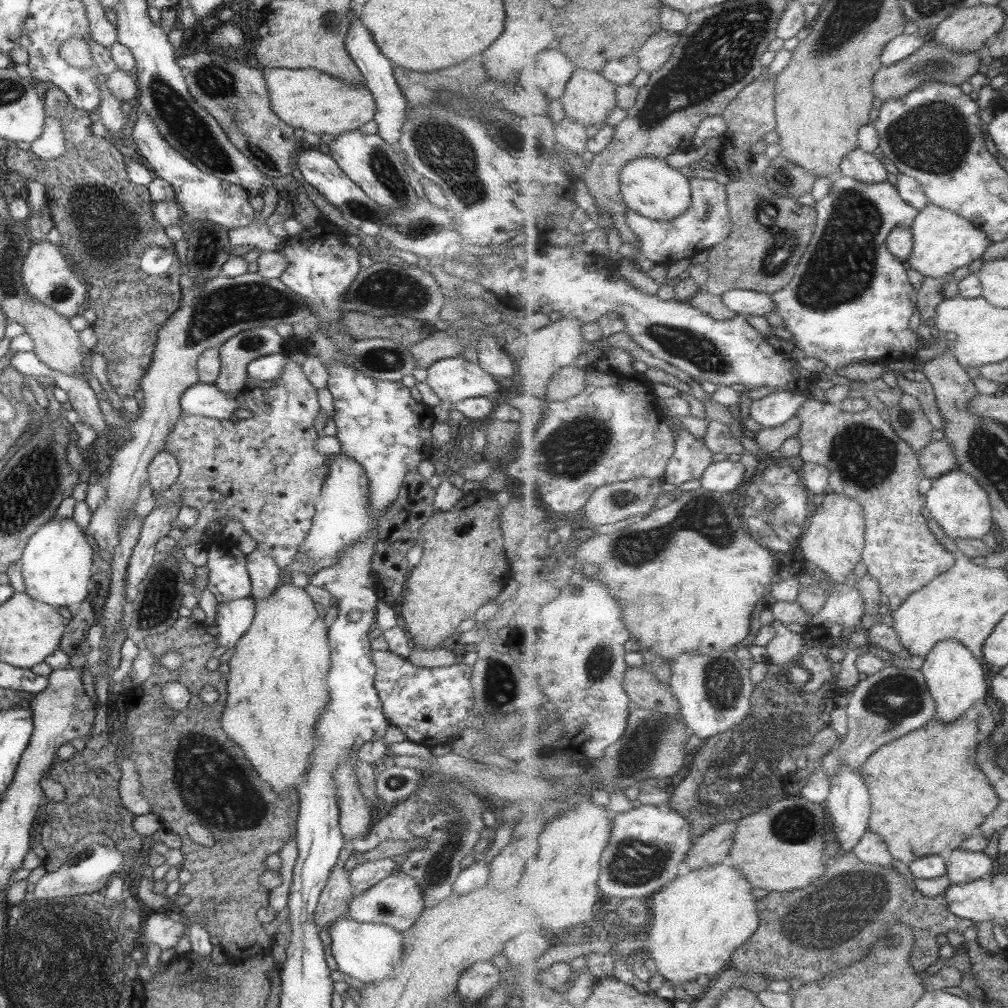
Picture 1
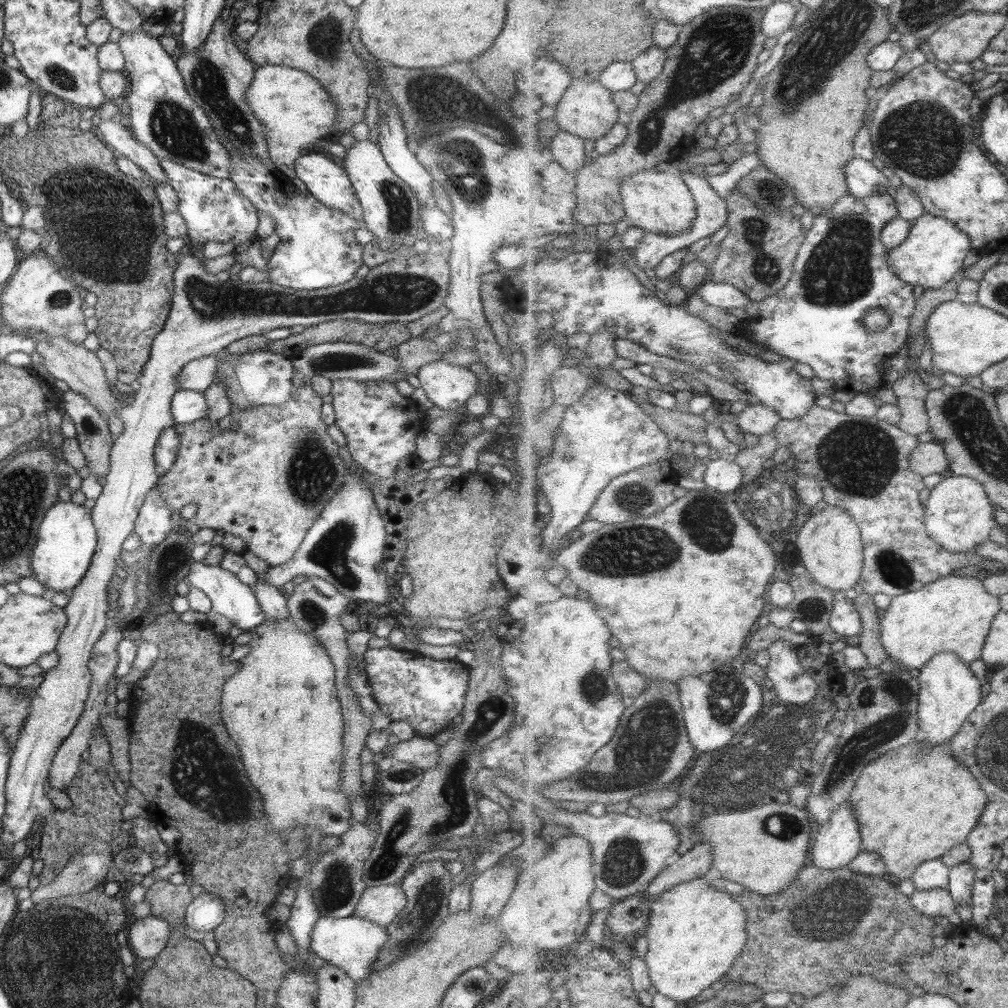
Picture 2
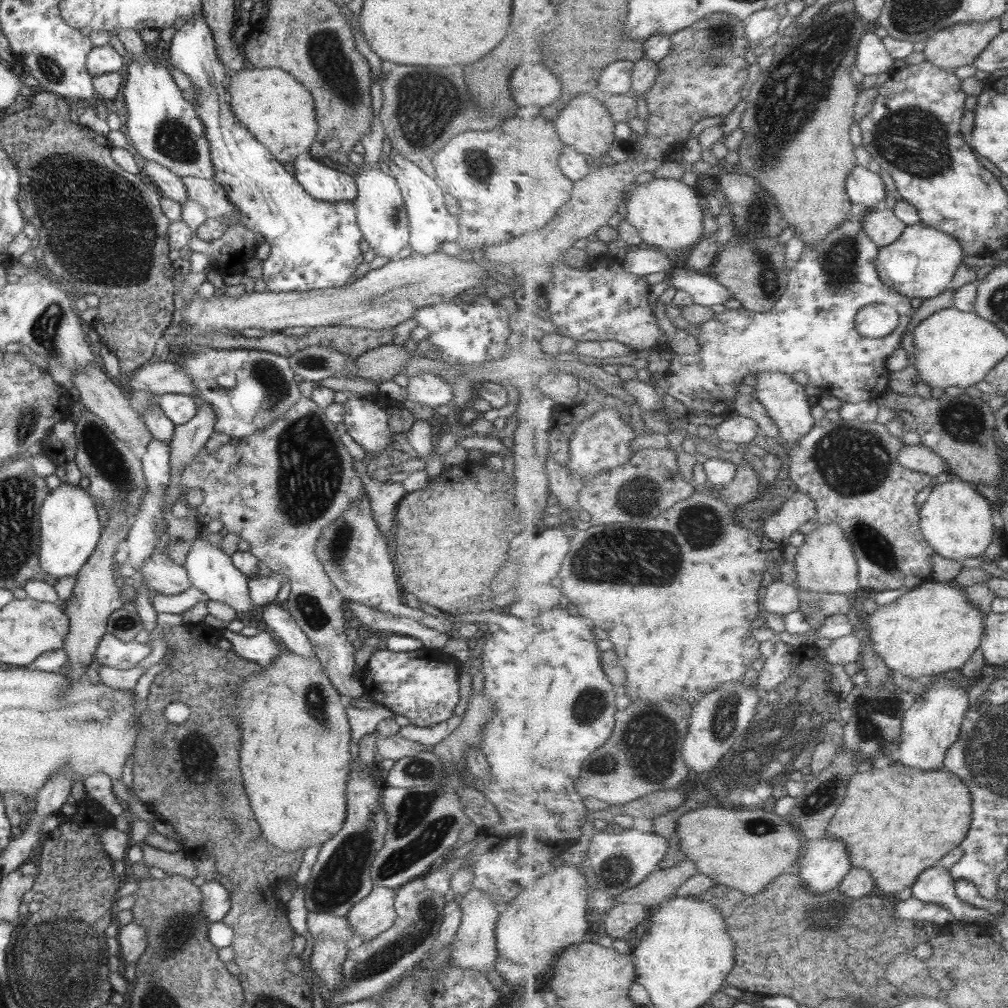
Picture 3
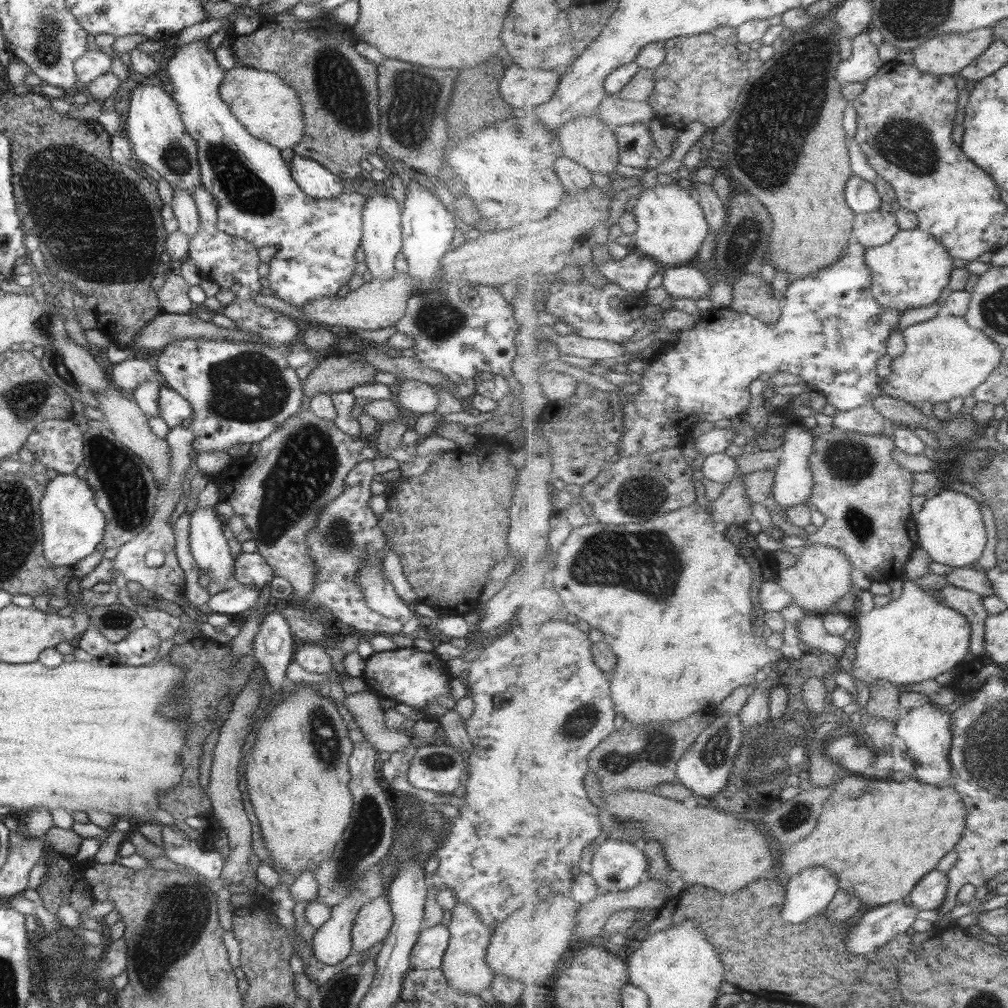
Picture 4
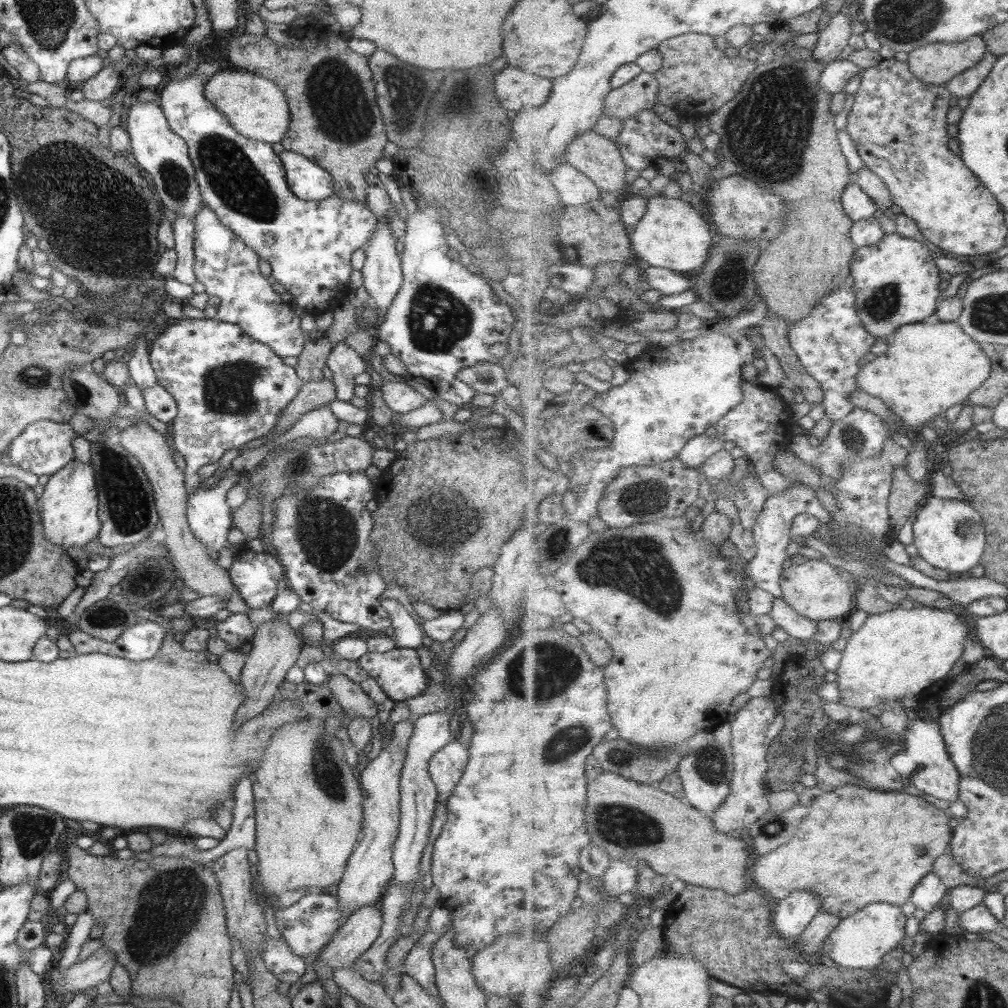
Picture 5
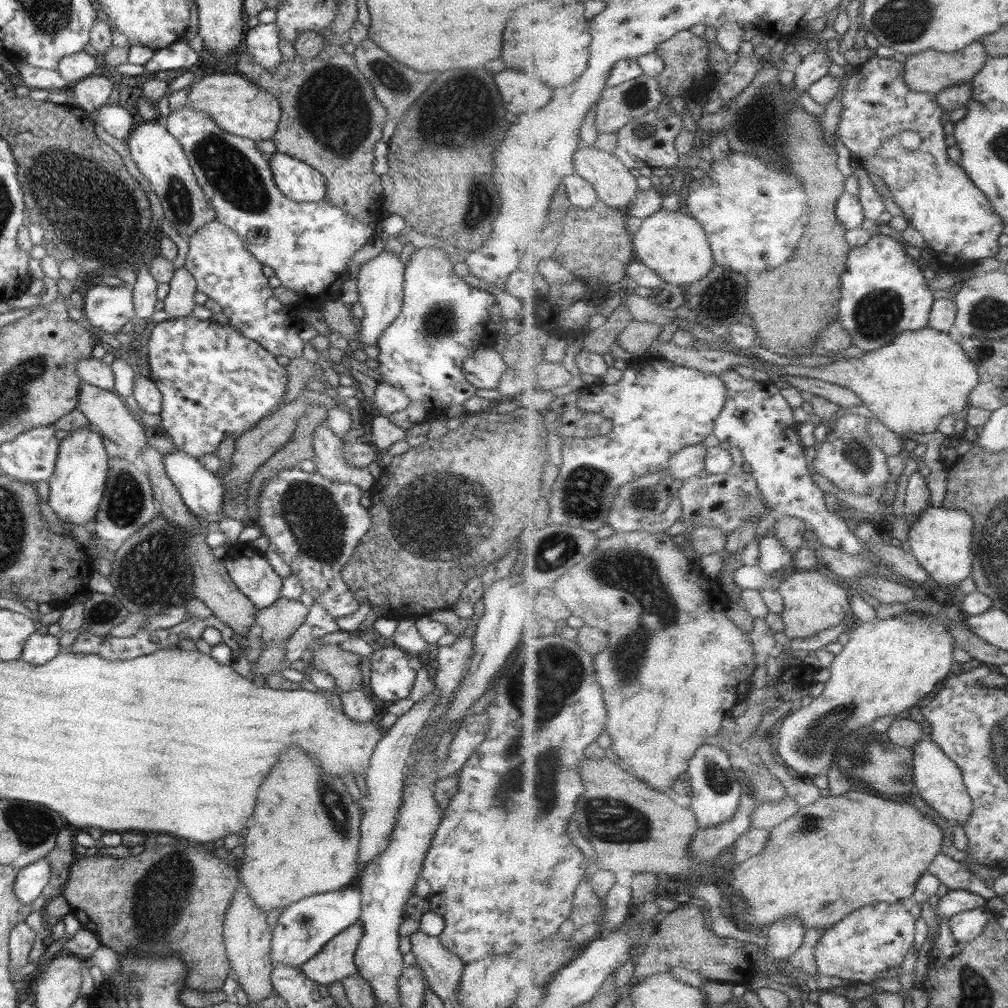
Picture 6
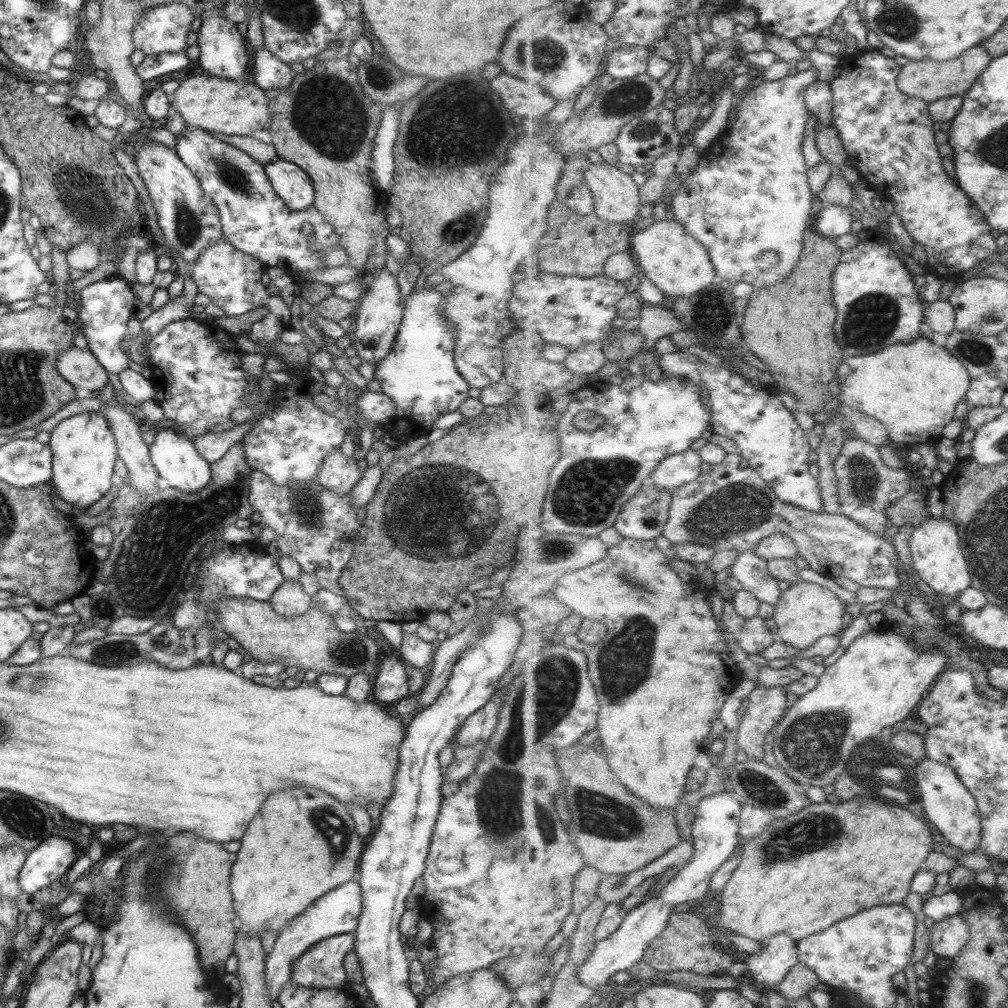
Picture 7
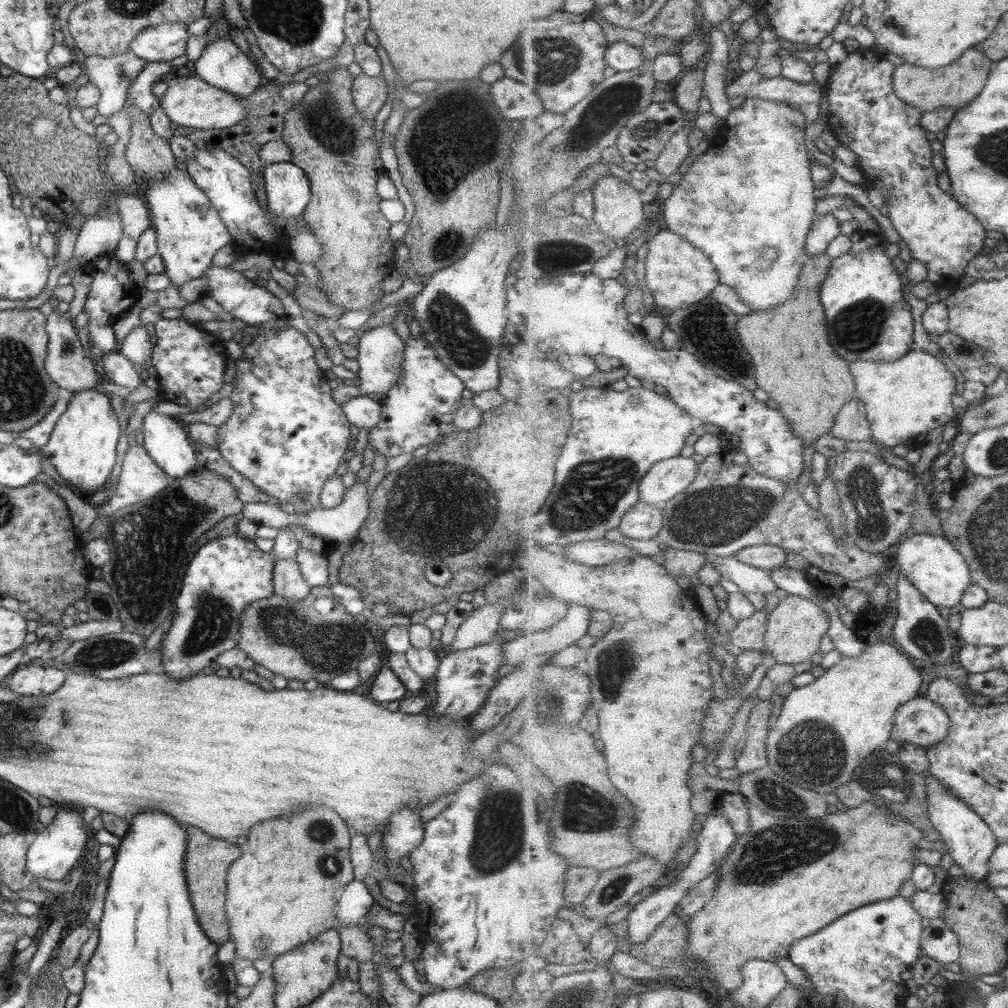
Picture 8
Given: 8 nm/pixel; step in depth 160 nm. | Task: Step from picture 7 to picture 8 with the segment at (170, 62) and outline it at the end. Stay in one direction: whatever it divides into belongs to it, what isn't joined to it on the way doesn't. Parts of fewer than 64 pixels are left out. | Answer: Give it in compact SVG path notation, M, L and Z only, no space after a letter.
M169 61L145 64L145 67L138 72L138 76L133 80L131 88L127 90L126 103L133 105L147 117L151 113L155 113L160 104L151 90L159 81L159 77L169 72L170 69Z

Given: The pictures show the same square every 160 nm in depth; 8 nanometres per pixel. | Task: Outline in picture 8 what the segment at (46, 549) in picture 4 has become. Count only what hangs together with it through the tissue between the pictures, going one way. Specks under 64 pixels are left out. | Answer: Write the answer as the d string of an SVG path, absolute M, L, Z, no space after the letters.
M98 388L75 391L69 398L64 412L54 424L47 443L38 449L43 456L49 459L57 474L65 482L69 482L71 486L81 492L103 488L104 484L109 480L108 476L109 472L111 472L111 467L115 464L115 444L119 440L119 430L121 428L119 428L117 415L115 415L109 401L109 395L101 392Z

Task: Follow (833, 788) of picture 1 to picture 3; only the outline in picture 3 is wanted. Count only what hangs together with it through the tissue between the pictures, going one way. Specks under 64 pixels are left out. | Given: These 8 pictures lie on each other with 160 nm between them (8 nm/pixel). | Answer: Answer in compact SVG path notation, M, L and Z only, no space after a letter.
M822 836L806 845L797 873L808 888L825 894L837 889L852 868L847 845L835 837Z

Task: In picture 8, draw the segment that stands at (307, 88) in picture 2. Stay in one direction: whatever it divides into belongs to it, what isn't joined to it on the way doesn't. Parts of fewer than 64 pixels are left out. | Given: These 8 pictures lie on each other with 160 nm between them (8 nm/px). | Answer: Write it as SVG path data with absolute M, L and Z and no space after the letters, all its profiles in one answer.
M175 77L167 82L167 90L162 96L161 110L173 126L186 126L199 130L213 130L227 128L237 124L241 118L245 118L245 110L241 107L242 100L233 97L229 93L219 91L207 85L199 78Z

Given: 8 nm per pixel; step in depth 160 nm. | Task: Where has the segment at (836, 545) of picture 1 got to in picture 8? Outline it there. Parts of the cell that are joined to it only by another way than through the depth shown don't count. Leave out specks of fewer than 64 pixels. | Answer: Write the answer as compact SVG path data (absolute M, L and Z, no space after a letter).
M788 594L787 598L779 600L777 607L768 615L768 628L765 633L766 651L768 651L779 664L801 664L811 656L822 653L822 638L829 632L831 621L827 613L815 601L801 596Z

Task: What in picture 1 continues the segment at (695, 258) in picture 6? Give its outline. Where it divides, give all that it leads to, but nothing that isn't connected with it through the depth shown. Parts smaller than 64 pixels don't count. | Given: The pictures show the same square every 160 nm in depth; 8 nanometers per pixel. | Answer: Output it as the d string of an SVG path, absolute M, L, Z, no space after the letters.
M636 158L622 170L622 195L628 209L647 218L671 221L687 213L691 207L692 186L690 179L680 169L669 166L661 158Z

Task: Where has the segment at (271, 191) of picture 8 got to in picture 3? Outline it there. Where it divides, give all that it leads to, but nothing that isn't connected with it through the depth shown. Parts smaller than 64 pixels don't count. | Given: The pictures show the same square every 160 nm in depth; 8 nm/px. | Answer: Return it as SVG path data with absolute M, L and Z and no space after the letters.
M302 153L293 159L293 176L302 189L322 202L352 202L357 194L354 178L327 167L321 161Z

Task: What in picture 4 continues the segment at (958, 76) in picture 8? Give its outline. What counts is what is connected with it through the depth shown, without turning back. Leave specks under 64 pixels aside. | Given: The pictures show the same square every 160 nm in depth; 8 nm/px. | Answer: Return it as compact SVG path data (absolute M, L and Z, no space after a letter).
M992 27L939 35L912 50L914 64L936 76L958 75L994 42Z

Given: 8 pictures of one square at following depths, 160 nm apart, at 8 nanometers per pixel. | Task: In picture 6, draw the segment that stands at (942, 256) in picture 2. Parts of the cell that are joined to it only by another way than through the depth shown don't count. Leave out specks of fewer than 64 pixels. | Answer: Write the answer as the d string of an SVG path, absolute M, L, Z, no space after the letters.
M876 232L864 245L852 247L846 270L842 274L842 298L840 300L840 322L852 334L853 347L863 351L875 351L891 344L894 337L907 330L919 330L930 323L930 314L935 302L933 290L929 290L923 269L903 247L903 243L891 236Z

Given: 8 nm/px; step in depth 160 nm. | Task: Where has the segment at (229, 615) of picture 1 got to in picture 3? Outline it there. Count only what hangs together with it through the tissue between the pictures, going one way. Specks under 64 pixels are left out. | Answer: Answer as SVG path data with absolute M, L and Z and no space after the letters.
M203 531L199 532L185 556L182 568L186 571L191 586L204 593L208 600L228 604L236 614L249 614L256 608L253 608L253 605L249 603L247 578L231 564L229 556L217 548L216 542L216 538L209 537Z

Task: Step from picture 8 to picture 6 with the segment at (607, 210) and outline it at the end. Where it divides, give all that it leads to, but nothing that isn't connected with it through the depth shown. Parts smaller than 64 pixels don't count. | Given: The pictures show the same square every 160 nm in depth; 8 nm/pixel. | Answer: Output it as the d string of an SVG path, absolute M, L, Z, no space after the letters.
M581 148L575 154L576 172L593 184L600 200L627 212L638 195L637 177L614 153L593 148Z

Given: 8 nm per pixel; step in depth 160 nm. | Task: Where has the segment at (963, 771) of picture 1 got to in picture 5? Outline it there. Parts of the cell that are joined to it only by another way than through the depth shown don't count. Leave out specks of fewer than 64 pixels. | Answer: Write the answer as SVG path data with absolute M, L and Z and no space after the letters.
M847 784L834 790L833 792L824 792L815 800L814 808L811 815L807 815L803 819L803 824L799 828L798 834L795 838L791 839L788 843L782 844L773 852L760 855L755 858L753 866L750 868L750 876L758 886L764 889L772 896L775 901L785 900L788 896L792 895L795 890L810 890L816 892L822 900L822 910L826 910L829 914L836 914L841 918L845 918L861 911L868 904L871 903L889 903L903 906L911 900L911 895L915 887L924 876L930 872L934 872L934 864L936 860L949 852L949 845L954 836L955 819L947 816L943 810L939 810L922 798L921 795L907 794L905 791L877 791L877 789L870 789L870 787L855 786L854 784Z

